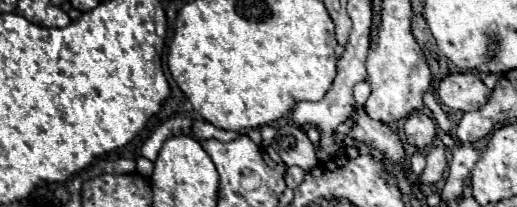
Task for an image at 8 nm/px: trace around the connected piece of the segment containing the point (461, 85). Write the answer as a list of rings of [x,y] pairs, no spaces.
[[[458,72],[446,76],[438,86],[440,100],[452,110],[476,110],[482,108],[490,96],[484,82],[472,72]]]

